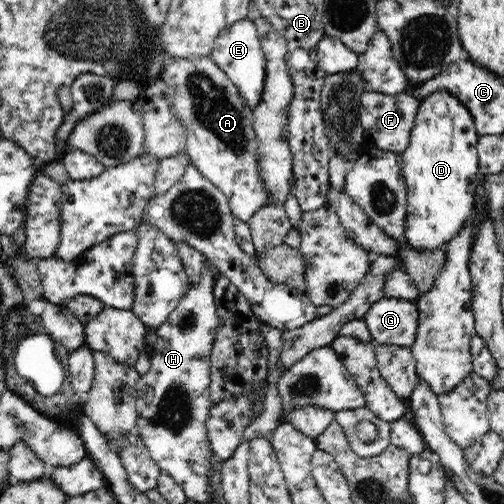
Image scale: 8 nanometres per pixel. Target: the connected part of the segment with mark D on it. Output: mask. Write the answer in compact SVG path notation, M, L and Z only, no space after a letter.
M448 89L425 96L418 107L407 149L401 153L408 189L407 228L402 242L419 252L445 248L464 230L478 186L478 131L472 113Z

